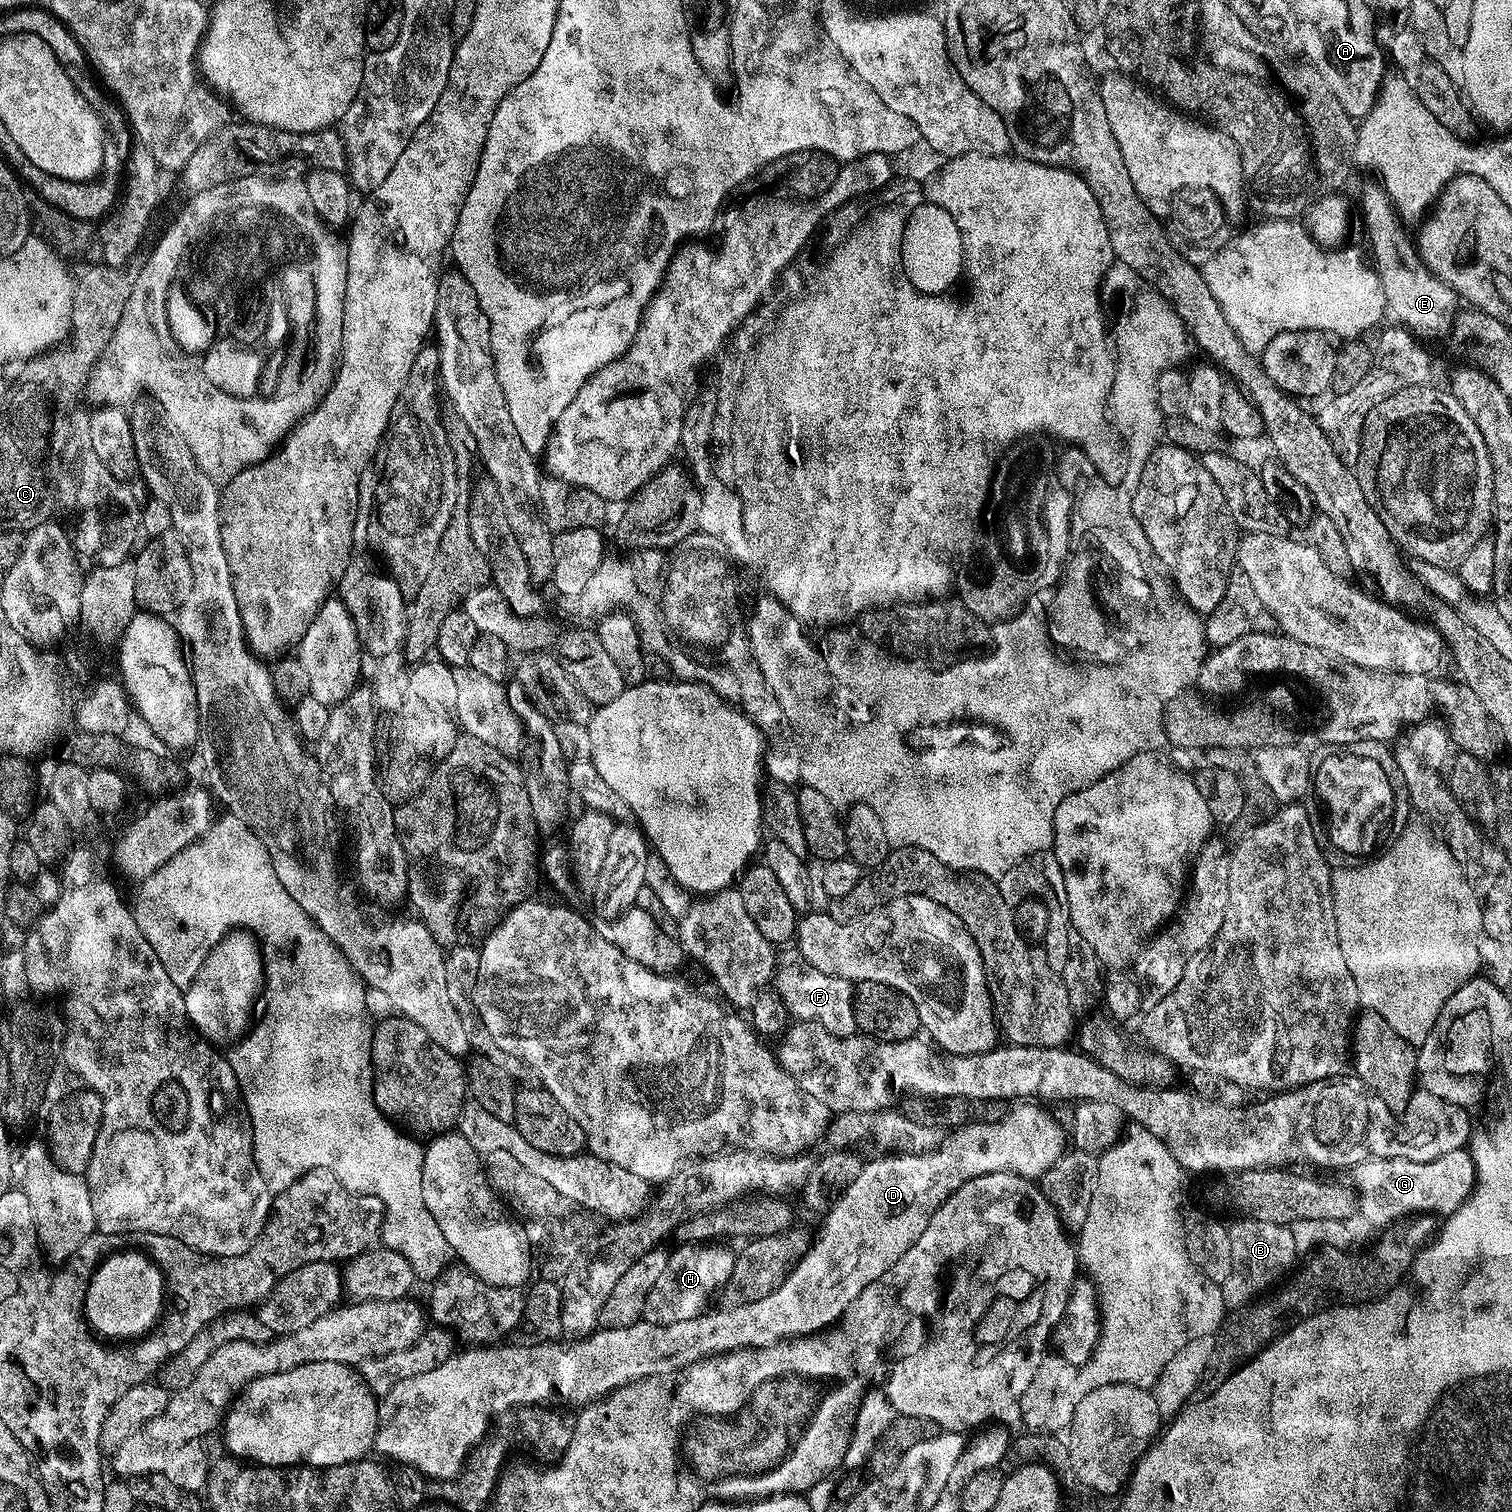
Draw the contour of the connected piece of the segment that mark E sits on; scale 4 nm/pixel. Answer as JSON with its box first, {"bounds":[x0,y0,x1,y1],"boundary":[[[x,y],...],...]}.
{"bounds":[1364,183,1458,342],"boundary":[[[1379,183],[1373,184],[1370,188],[1372,195],[1364,204],[1364,224],[1368,227],[1368,240],[1372,243],[1371,259],[1376,273],[1380,275],[1380,289],[1384,292],[1387,323],[1408,329],[1424,342],[1447,341],[1458,315],[1457,294],[1445,280],[1434,276],[1420,259],[1417,249],[1408,245],[1408,238],[1404,234],[1405,225],[1394,211],[1394,201]]]}

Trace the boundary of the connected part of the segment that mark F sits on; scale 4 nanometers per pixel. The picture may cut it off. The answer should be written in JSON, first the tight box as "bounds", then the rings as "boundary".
{"bounds":[774,959,858,1036],"boundary":[[[782,959],[774,968],[775,995],[784,1005],[785,1013],[793,1021],[806,1024],[817,1024],[835,1036],[854,1036],[858,1029],[852,1006],[852,988],[849,981],[838,978],[834,974],[822,974],[799,959]]]}

